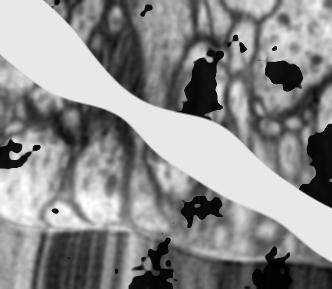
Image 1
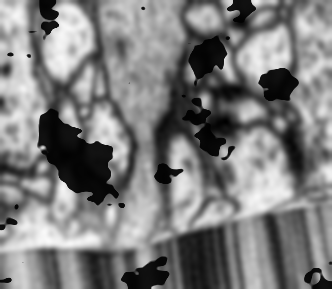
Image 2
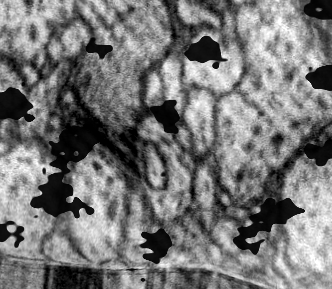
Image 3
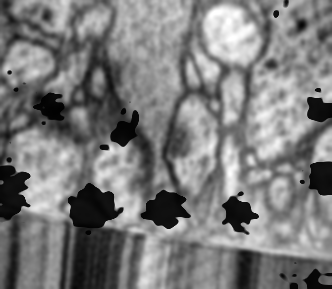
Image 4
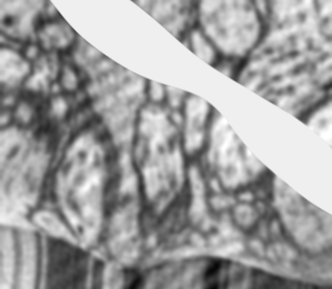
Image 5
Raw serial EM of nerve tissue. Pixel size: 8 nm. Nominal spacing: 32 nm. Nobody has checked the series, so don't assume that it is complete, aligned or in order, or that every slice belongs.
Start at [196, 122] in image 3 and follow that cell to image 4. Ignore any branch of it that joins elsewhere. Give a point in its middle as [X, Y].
[232, 88]

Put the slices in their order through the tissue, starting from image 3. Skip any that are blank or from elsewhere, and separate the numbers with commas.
3, 1, 4, 5, 2

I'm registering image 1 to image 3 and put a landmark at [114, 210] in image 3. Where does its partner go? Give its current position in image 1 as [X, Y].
[113, 185]

